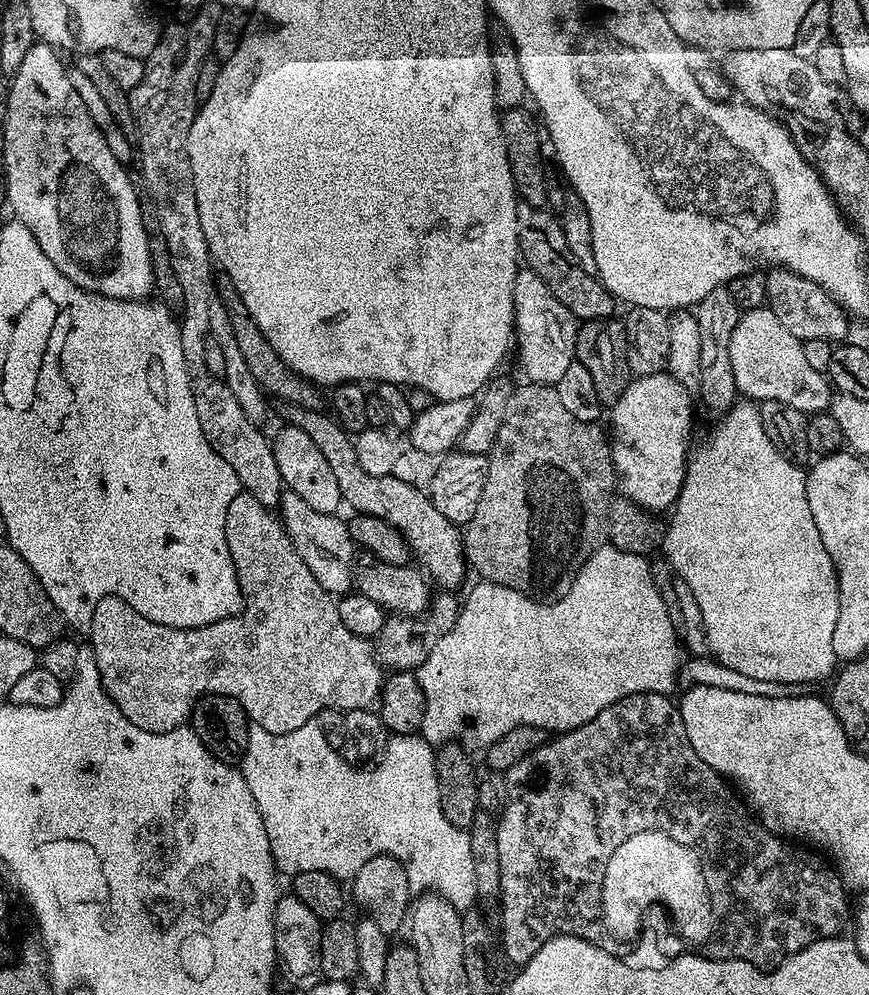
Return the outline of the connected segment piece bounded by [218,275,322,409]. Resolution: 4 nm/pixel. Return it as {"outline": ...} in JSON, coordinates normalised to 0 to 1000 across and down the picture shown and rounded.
{"outline":[[[254,276],[251,281],[251,301],[260,308],[260,316],[265,318],[265,328],[269,328],[269,340],[274,343],[274,348],[278,351],[278,360],[283,360],[283,368],[288,368],[288,376],[298,384],[310,399],[318,398],[319,403],[329,405],[341,405],[343,408],[365,410],[369,409],[369,391],[360,386],[358,382],[350,382],[342,374],[335,374],[329,366],[325,364],[321,356],[306,344],[306,336],[297,332],[288,312],[283,312],[283,304],[274,295],[269,283],[265,279]]]}

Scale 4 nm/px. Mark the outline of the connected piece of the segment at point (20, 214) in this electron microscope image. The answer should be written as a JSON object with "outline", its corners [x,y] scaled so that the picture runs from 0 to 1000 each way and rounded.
{"outline":[[[44,42],[30,54],[22,72],[12,80],[14,92],[12,91],[9,96],[9,114],[7,123],[2,126],[2,133],[5,133],[5,185],[9,188],[13,216],[32,228],[35,235],[39,235],[44,247],[48,247],[53,259],[58,259],[58,263],[62,263],[62,267],[67,267],[67,271],[71,271],[71,275],[81,279],[81,283],[85,283],[85,287],[132,302],[166,302],[174,298],[170,296],[175,293],[175,249],[170,246],[170,233],[166,230],[166,217],[161,214],[161,201],[157,198],[157,189],[147,178],[148,170],[138,165],[136,159],[131,159],[131,151],[122,147],[122,139],[117,139],[108,119],[99,115],[99,107],[94,107],[94,98],[90,98],[90,90],[85,90],[79,69],[74,69],[69,56],[70,53],[66,49]]]}

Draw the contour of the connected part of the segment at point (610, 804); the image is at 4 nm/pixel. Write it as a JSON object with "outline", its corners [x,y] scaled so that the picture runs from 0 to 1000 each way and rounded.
{"outline":[[[762,695],[725,697],[697,710],[697,714],[688,718],[688,722],[679,722],[679,726],[655,736],[636,739],[623,752],[616,752],[610,758],[591,766],[591,770],[585,772],[580,780],[579,799],[582,803],[573,820],[571,838],[575,867],[573,910],[575,909],[577,933],[573,933],[573,945],[578,950],[581,966],[586,970],[601,971],[610,967],[610,963],[614,963],[614,959],[619,959],[619,955],[624,955],[624,951],[639,941],[664,941],[678,945],[681,949],[697,950],[696,933],[690,933],[692,916],[690,913],[686,913],[686,884],[690,884],[690,876],[695,876],[695,864],[700,864],[700,856],[704,856],[704,852],[709,852],[709,848],[713,848],[713,844],[718,844],[723,836],[732,836],[732,832],[778,832],[778,840],[783,840],[783,844],[792,844],[792,848],[801,848],[801,852],[810,856],[810,868],[815,868],[816,903],[822,907],[823,920],[826,922],[819,934],[818,944],[812,949],[814,960],[822,965],[857,965],[876,975],[884,975],[916,957],[922,957],[937,945],[965,941],[972,936],[971,924],[975,921],[977,924],[978,921],[978,909],[976,913],[978,896],[968,884],[967,877],[947,859],[910,843],[894,840],[875,827],[858,811],[857,805],[840,791],[839,785],[817,770],[812,770],[812,766],[808,766],[803,758],[799,758],[799,750],[794,750],[794,742],[789,742],[789,730],[785,726],[779,705],[772,704],[773,702],[772,698]]]}

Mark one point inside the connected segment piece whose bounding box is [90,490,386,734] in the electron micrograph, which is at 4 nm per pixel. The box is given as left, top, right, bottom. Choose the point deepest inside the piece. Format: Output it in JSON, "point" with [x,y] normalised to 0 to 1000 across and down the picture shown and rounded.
{"point":[329,660]}

